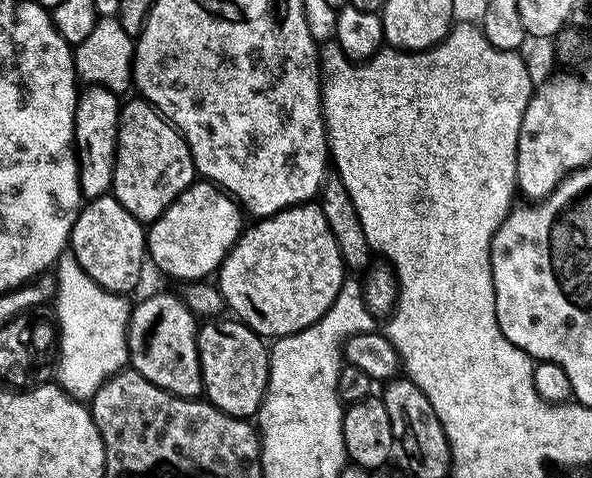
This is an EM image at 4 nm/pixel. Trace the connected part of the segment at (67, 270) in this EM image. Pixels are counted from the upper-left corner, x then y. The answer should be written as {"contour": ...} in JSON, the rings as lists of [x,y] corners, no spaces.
{"contour":[[[62,253],[56,265],[56,287],[52,308],[58,311],[56,327],[60,337],[60,355],[56,380],[68,395],[89,398],[100,390],[108,377],[123,371],[128,364],[126,327],[130,324],[131,305],[125,295],[104,290],[76,262],[74,253]]]}

